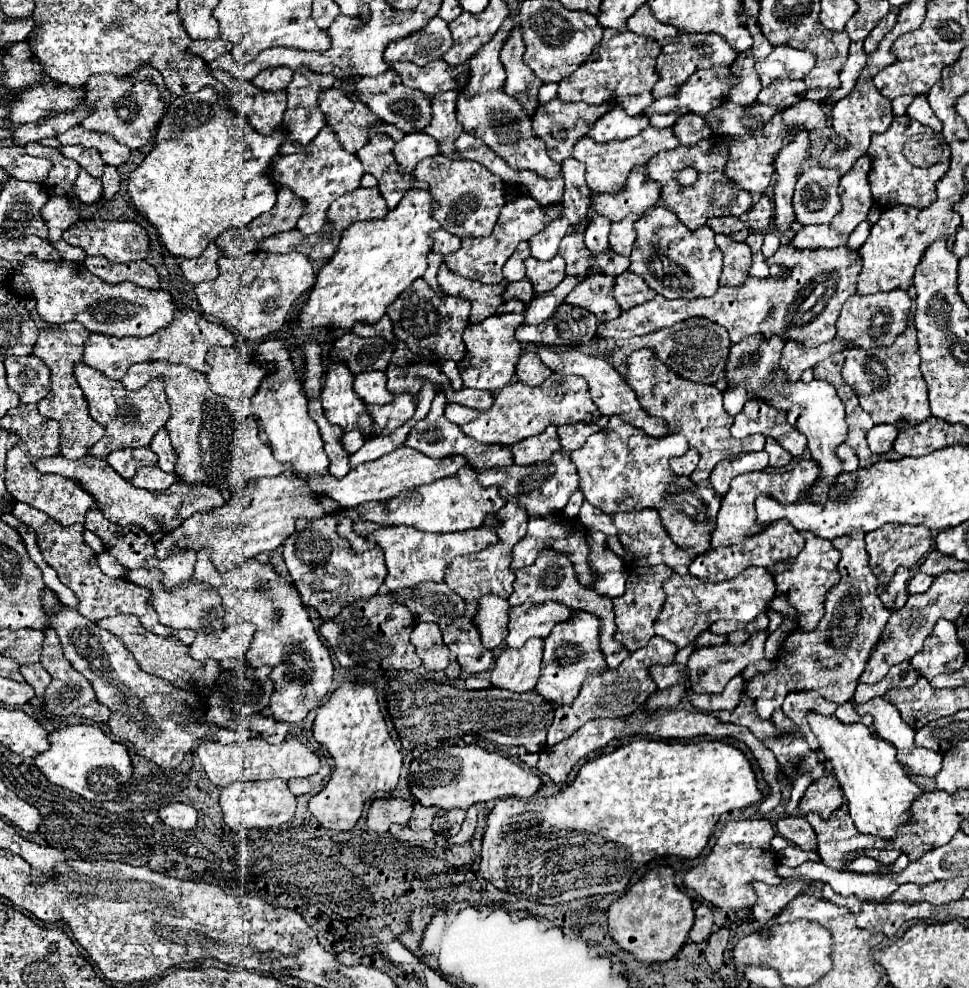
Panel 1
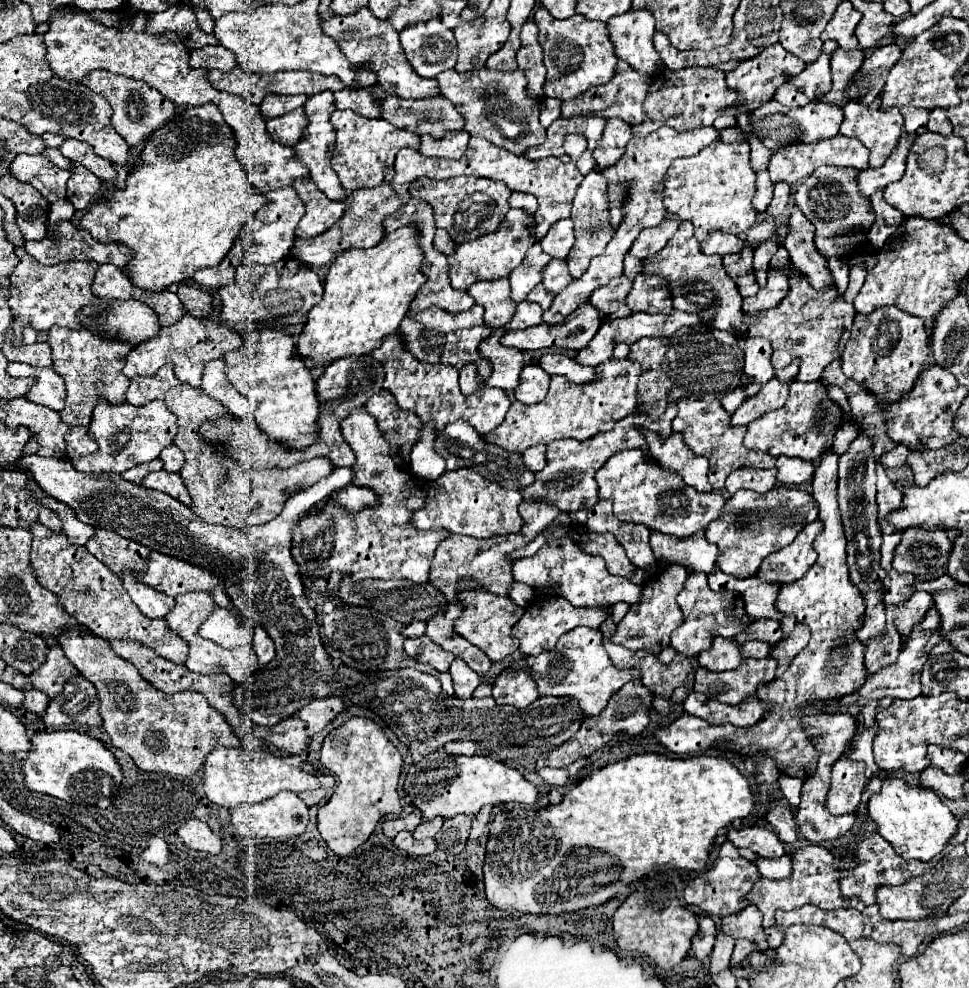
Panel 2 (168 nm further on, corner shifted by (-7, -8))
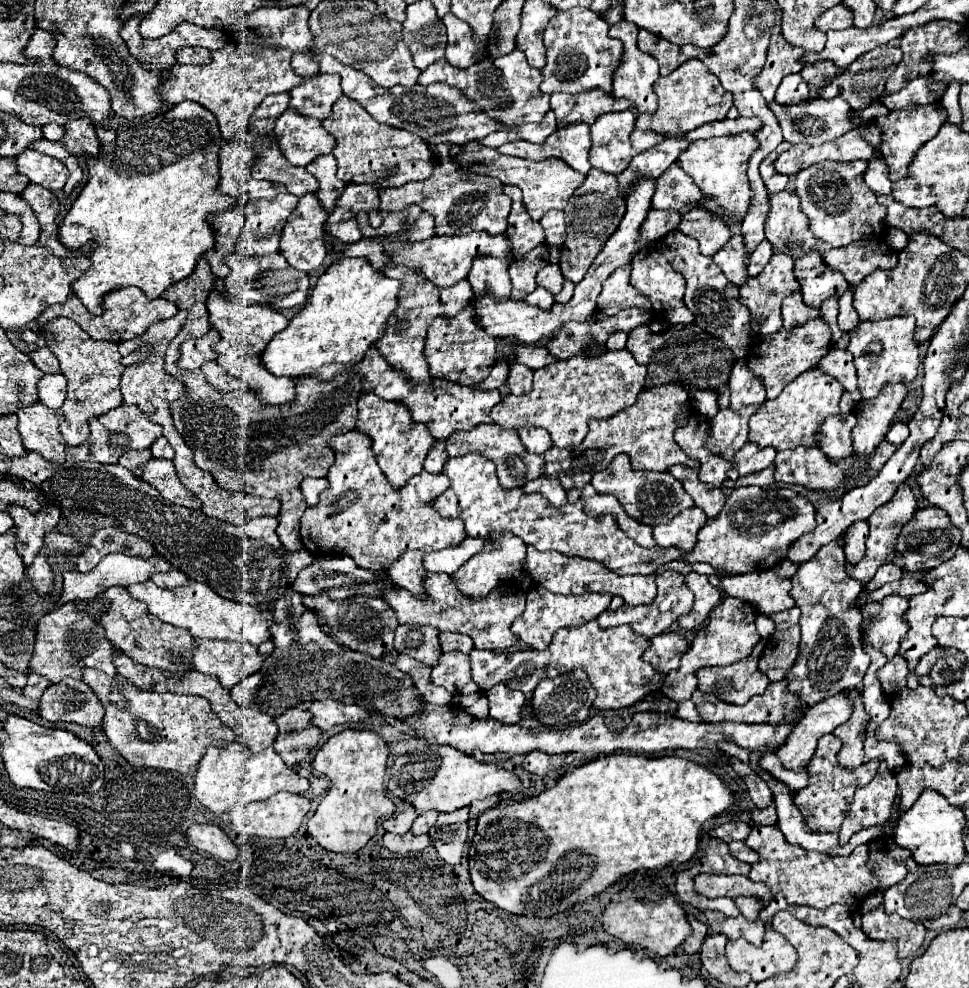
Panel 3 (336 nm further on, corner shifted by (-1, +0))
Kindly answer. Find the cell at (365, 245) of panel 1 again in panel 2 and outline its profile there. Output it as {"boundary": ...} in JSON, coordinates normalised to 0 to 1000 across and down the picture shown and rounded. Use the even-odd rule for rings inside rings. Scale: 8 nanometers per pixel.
{"boundary":[[[417,229],[380,253],[363,251],[343,265],[334,283],[334,302],[318,316],[316,330],[305,348],[305,360],[330,368],[359,360],[378,360],[392,352],[400,338],[409,338],[421,318],[423,306],[440,279],[433,275],[436,255],[431,251],[429,229]]]}

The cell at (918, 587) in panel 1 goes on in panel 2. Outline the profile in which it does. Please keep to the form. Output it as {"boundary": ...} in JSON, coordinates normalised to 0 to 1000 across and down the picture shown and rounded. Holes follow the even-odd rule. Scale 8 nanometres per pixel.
{"boundary":[[[943,599],[933,611],[929,611],[923,617],[923,632],[927,636],[927,642],[933,648],[937,648],[937,642],[943,638],[943,634],[956,623],[958,615],[962,613],[958,599]]]}

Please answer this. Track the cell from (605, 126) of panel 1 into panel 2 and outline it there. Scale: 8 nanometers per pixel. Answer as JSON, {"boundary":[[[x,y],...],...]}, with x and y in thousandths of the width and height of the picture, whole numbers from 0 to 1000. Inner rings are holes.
{"boundary":[[[627,121],[621,142],[611,156],[617,166],[617,172],[625,172],[634,168],[644,158],[650,140],[652,140],[650,126],[646,126],[644,121]]]}

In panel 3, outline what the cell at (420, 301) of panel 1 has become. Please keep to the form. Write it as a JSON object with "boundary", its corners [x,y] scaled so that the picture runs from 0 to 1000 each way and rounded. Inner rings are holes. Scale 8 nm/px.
{"boundary":[[[483,308],[469,322],[454,320],[446,324],[438,346],[438,360],[444,370],[444,381],[466,385],[477,391],[489,391],[506,379],[506,372],[512,366],[512,350],[512,344],[499,336],[499,332],[491,324],[487,308]]]}

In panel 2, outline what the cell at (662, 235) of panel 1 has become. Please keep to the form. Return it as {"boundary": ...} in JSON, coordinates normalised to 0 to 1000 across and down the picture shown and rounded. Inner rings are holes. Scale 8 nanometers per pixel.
{"boundary":[[[704,225],[700,235],[693,239],[691,247],[683,251],[683,255],[671,259],[663,267],[665,275],[679,277],[679,279],[693,279],[693,304],[696,312],[710,316],[710,318],[720,318],[722,324],[741,334],[749,334],[757,338],[760,342],[768,342],[772,336],[772,330],[768,328],[768,318],[766,318],[766,300],[762,298],[762,291],[753,279],[749,279],[749,273],[745,271],[745,261],[741,259],[729,259],[720,251],[720,243],[716,241],[714,227]]]}

